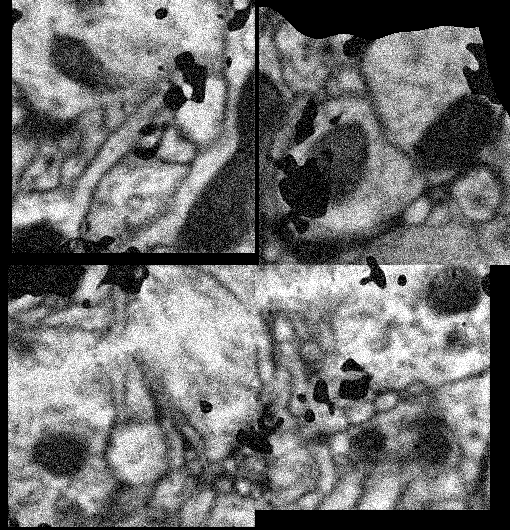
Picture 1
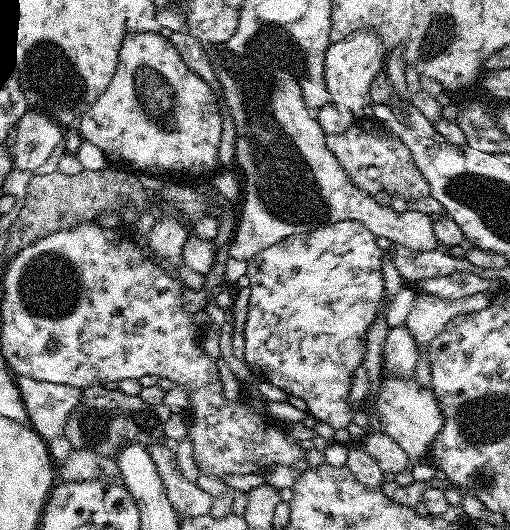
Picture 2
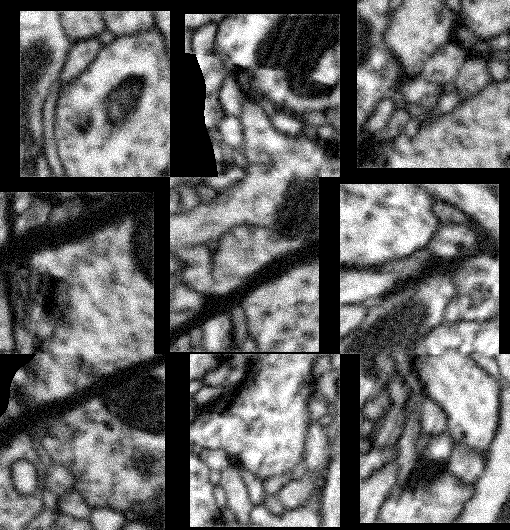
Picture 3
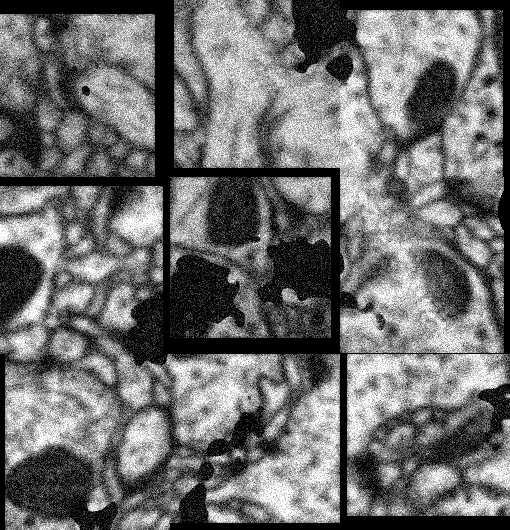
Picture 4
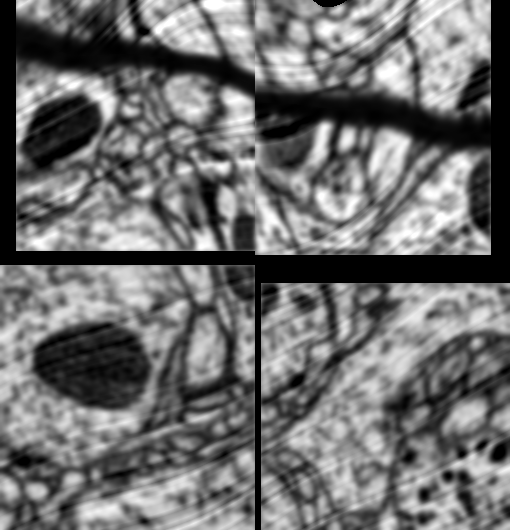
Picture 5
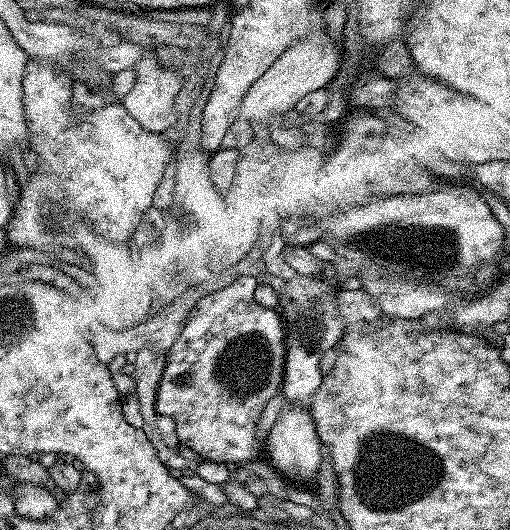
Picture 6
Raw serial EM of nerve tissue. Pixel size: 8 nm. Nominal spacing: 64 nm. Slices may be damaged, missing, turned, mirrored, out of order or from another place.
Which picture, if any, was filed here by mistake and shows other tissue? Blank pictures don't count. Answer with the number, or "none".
none

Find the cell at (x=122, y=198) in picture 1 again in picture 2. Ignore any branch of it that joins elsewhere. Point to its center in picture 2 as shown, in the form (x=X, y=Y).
(x=370, y=144)

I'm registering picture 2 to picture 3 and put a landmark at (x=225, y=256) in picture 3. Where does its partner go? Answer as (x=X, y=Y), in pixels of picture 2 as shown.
(x=372, y=248)

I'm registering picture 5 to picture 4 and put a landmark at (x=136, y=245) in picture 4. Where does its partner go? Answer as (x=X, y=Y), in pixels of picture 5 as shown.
(x=177, y=120)

